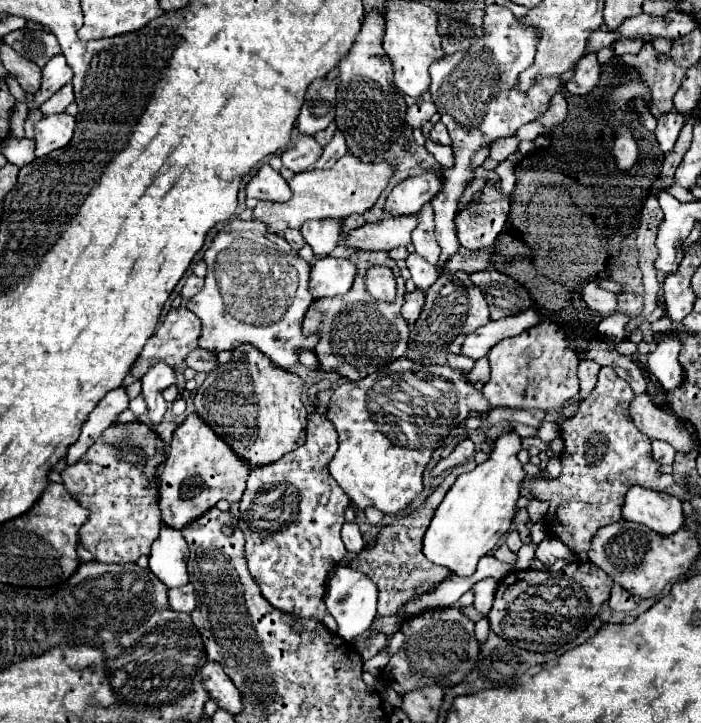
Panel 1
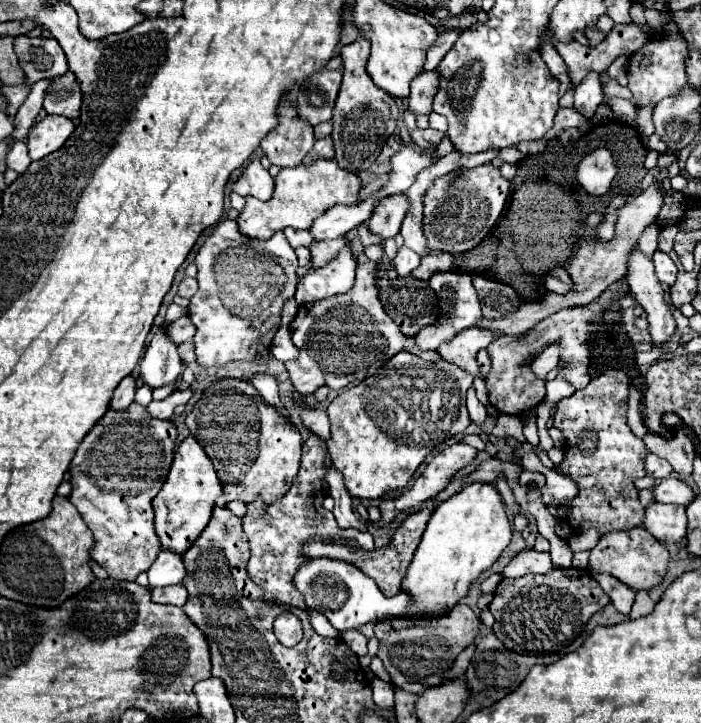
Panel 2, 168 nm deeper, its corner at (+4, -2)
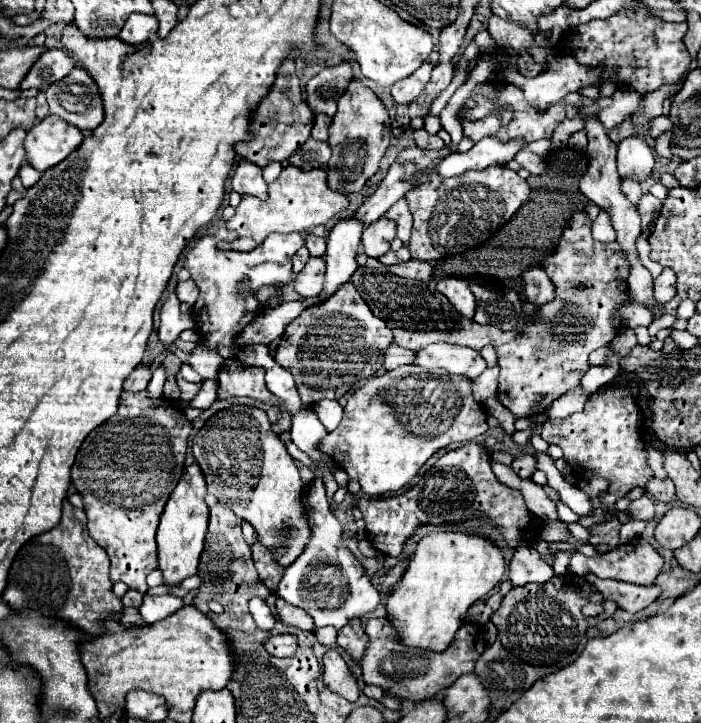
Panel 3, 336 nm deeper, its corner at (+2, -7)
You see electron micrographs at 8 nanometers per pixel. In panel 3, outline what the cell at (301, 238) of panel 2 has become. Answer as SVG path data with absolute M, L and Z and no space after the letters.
M309 235L307 241L305 241L305 247L309 249L311 257L323 257L325 255L325 245L327 245L327 239L325 237L315 237L315 235Z

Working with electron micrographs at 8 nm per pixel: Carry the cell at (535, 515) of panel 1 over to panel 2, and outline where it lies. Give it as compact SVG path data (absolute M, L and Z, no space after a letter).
M543 468L541 470L543 474L545 474L545 486L543 486L543 496L541 496L541 500L543 500L543 504L545 506L549 506L549 504L553 504L553 502L559 502L559 500L567 500L567 498L573 498L575 494L577 494L577 486L575 486L575 482L571 482L571 478L567 478L567 476L561 476L561 474L557 474L555 470L547 470L547 468Z

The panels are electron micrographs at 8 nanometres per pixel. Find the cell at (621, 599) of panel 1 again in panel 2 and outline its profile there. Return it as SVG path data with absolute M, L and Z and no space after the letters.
M595 574L595 580L599 582L599 586L603 588L603 592L611 598L613 606L621 612L621 614L629 614L633 600L635 600L635 590L631 590L629 586L621 584L617 578L609 576L609 574Z

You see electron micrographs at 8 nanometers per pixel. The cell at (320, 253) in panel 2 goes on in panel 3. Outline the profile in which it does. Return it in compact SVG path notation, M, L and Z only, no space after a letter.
M311 257L301 273L293 277L293 289L301 297L317 297L323 287L323 273L325 273L325 259Z

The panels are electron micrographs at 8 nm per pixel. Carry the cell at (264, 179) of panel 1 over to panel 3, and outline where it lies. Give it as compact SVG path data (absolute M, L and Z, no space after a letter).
M241 161L237 165L231 185L233 185L233 191L237 191L241 195L253 195L259 199L267 199L267 183L261 175L261 167L257 167L249 161Z

